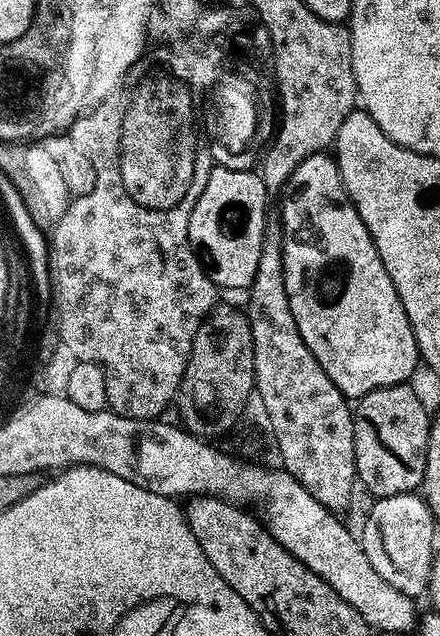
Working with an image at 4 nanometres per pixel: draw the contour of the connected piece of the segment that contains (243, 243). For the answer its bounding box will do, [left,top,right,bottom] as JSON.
[188,167,268,290]

